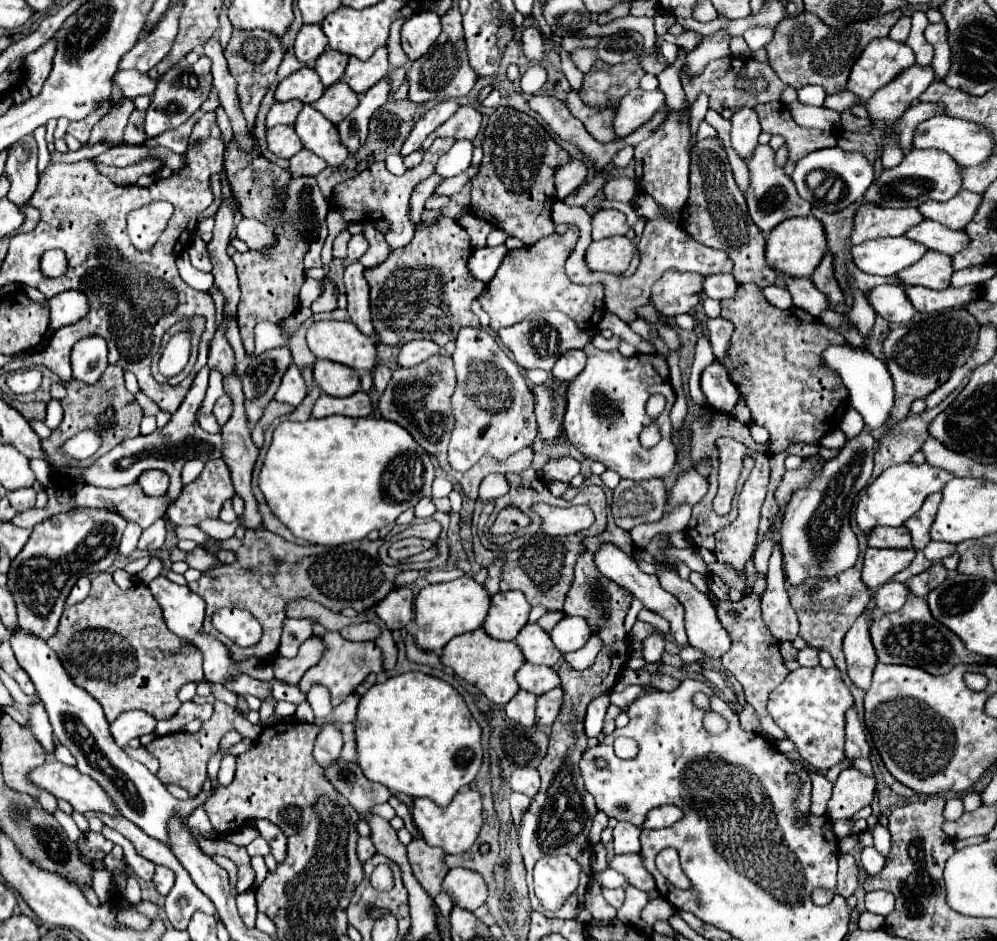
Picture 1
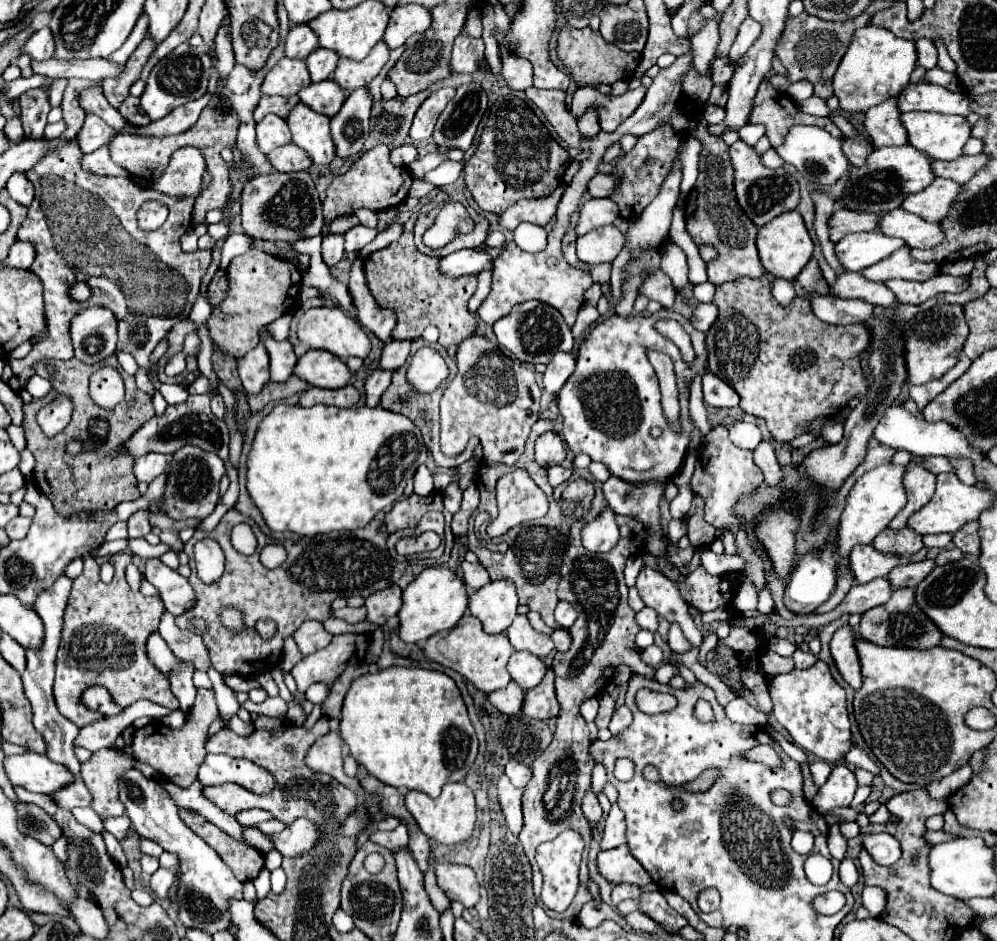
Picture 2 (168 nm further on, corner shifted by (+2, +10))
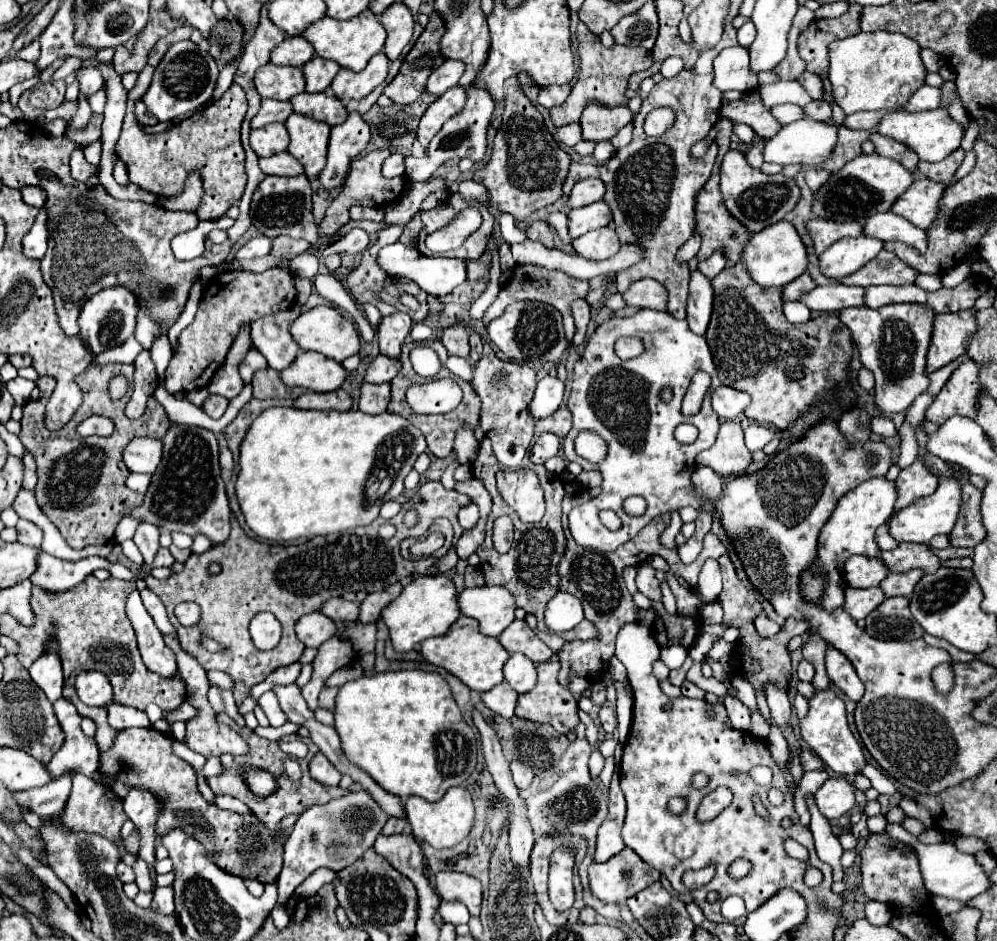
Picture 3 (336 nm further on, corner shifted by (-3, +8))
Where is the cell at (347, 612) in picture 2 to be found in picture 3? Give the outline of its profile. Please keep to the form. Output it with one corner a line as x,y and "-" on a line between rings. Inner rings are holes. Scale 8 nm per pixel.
343,598
327,600
321,610
331,620
357,620
359,618
359,602
347,602

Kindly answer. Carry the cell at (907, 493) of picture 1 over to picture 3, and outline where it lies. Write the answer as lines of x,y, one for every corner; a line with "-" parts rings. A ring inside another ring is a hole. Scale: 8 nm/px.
871,478
839,498
831,518
827,520
827,524
819,534
819,544
817,544
819,550
817,562
825,578
823,606
827,606
829,610
843,606
843,590
839,580
845,560
853,554
863,554
869,558
875,558
879,554
879,548
875,544
875,530
881,524
885,524
887,518
893,514
893,504
895,504
895,486
885,478

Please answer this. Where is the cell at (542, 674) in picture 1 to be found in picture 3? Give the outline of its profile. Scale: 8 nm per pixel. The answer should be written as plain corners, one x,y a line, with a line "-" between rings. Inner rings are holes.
511,654
511,658
503,666
503,674
505,680
511,684
511,688
519,694
529,692
537,684
535,664
531,664
531,660
519,654

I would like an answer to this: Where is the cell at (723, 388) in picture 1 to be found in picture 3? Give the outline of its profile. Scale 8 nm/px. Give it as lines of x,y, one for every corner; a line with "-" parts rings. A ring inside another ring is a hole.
719,386
713,392
711,400
713,400
713,410
717,412
719,420
733,420
749,404
749,396
745,392
735,390
735,388
727,388
727,386

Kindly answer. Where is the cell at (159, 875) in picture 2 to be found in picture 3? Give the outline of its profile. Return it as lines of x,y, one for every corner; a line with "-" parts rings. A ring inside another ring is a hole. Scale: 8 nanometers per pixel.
155,888
151,910
159,912
163,916
173,914
175,912
175,908
173,908
173,888

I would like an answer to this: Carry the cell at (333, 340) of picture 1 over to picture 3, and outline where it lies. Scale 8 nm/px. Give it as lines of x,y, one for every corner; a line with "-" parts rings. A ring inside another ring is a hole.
315,306
307,312
303,312
289,328
293,340
299,344
301,350
313,350
313,352
321,352
327,358
333,358
337,362
343,362
347,356
353,356
359,352
361,340
359,340
359,332
355,328
353,322
349,322
347,318
341,316
341,312
333,306

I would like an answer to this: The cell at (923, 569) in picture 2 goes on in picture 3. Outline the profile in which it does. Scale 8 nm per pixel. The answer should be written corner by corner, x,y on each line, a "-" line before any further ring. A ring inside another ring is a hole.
903,572
903,574
887,574
887,578
879,584
879,588
885,592
885,598
893,596
911,596
915,584
923,572

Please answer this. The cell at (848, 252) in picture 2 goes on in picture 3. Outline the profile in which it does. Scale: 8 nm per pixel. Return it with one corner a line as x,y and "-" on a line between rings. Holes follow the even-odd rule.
869,236
843,238
819,256
819,270
827,278
841,280
859,270
867,260
873,260
879,250
883,250
881,240
871,240

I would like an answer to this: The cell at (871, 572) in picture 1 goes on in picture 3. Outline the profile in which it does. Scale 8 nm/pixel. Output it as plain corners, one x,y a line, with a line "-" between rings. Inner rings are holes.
851,556
843,566
843,580
851,588
879,586
887,574
887,566
877,558

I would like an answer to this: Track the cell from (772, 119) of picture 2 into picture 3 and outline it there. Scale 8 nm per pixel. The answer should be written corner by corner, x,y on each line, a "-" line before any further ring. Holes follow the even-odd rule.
745,92
743,98
735,100
735,102
721,102
719,116
751,126
755,130
755,134
765,140
775,136
775,132
779,132
779,128
781,128
779,122
769,112
769,108
763,106
757,92

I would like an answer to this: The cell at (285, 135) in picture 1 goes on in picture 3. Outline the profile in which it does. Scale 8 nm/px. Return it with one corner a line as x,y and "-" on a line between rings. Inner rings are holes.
273,122
273,124
267,124
263,128
251,130
249,142
251,142
251,148
255,150
255,154
259,158
267,158
267,156
283,152
287,148
289,134
287,134
285,124

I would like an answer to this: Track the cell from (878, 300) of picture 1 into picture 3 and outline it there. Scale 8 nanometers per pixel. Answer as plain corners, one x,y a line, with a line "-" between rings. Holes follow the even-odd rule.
841,282
829,286
817,286
807,292
801,302
813,312
839,312
843,308
861,306
865,290
859,286
845,286

